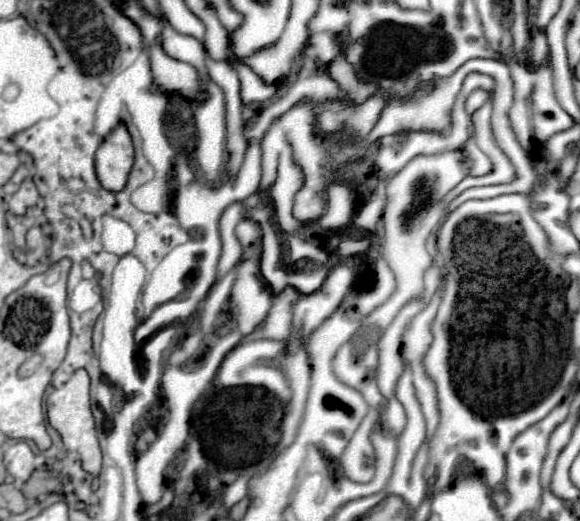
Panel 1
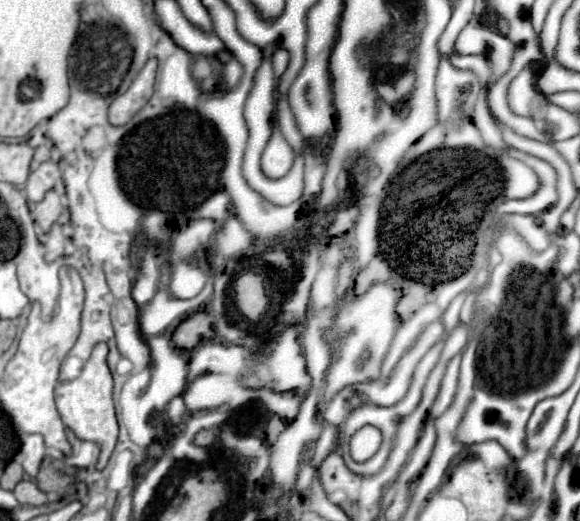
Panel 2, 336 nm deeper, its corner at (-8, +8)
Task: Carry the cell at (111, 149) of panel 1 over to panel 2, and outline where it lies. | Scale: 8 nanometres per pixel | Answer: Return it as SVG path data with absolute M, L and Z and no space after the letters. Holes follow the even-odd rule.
M148 59L138 77L132 81L130 89L116 97L108 109L108 119L112 125L126 125L152 97L154 91L154 77L156 77L156 59Z

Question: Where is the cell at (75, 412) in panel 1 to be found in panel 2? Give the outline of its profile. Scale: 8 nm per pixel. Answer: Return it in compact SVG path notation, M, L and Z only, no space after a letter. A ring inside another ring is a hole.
M98 343L90 355L90 359L86 361L80 377L76 377L74 381L66 381L60 383L56 387L56 407L58 413L64 421L66 427L70 427L78 439L86 439L86 441L94 441L102 447L102 455L98 459L98 469L104 469L108 463L110 453L114 451L116 445L116 437L118 437L118 423L116 423L116 413L114 413L114 401L112 401L112 375L106 363L106 355L108 355L108 345L106 343Z

